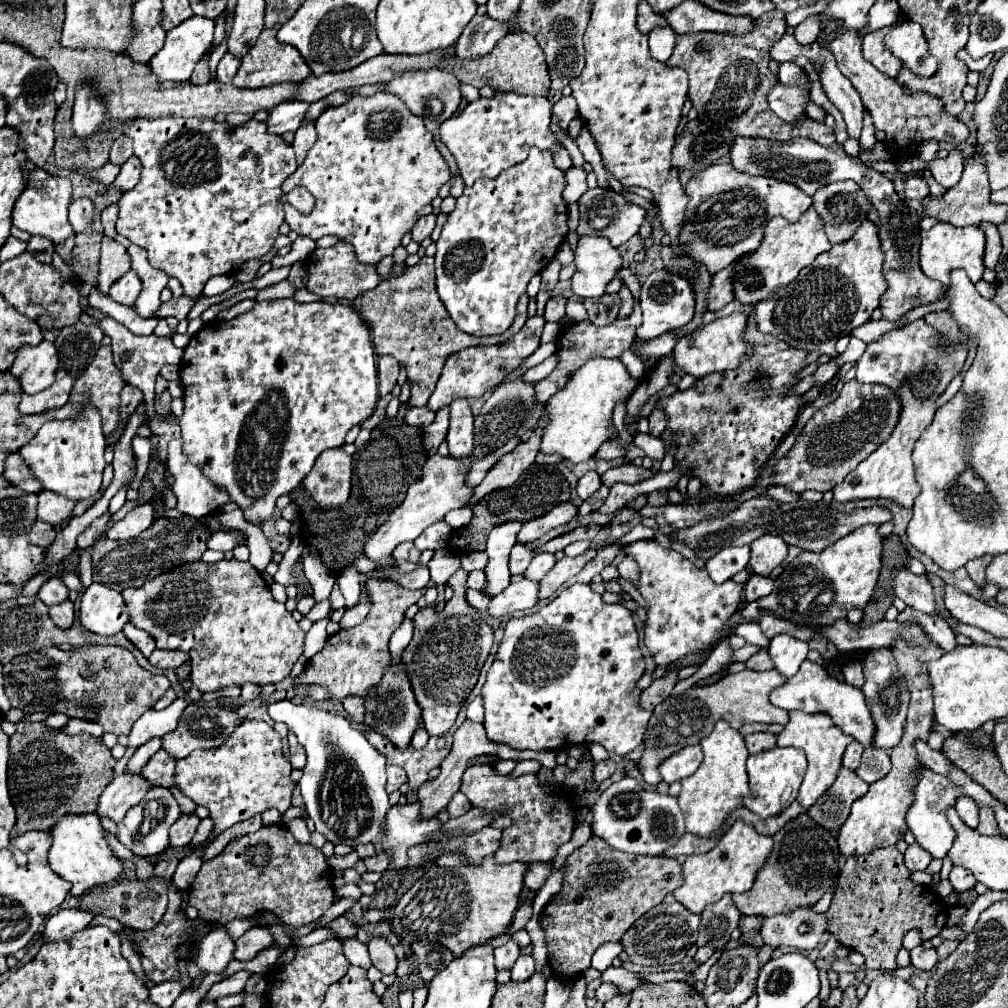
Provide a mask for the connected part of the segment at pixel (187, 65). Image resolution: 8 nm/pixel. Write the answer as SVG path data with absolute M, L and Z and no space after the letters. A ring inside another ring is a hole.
M194 15L180 23L178 27L174 27L172 31L168 31L164 47L150 59L148 67L158 77L158 81L188 81L194 71L194 65L210 53L212 43L214 43L214 21Z

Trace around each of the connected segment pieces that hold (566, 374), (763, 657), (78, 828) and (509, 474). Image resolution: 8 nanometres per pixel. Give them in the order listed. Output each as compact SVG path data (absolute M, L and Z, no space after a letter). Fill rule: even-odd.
M634 305L634 311L628 319L616 319L614 323L606 325L606 327L596 327L590 321L582 321L582 323L574 323L570 327L566 327L558 341L562 345L562 349L558 351L560 355L560 363L558 367L540 383L536 383L536 397L540 403L548 403L552 395L556 395L556 391L564 389L568 379L592 357L620 357L624 351L632 349L632 345L636 343L636 329L642 325L642 313L640 307Z
M760 649L756 655L752 655L746 661L746 667L748 669L754 669L754 671L766 671L766 669L774 669L774 663L772 663L768 651L766 649Z
M94 813L82 815L82 817L64 817L58 825L54 825L54 829L50 829L50 833L54 839L48 855L50 867L60 877L72 883L72 891L70 891L72 895L80 897L98 885L106 885L122 877L124 865L108 845L100 819L94 817Z
M542 421L542 425L538 425L532 431L528 441L520 443L512 453L508 453L502 461L498 461L498 465L494 469L490 469L486 479L476 487L476 493L470 499L470 507L474 503L478 503L484 495L488 495L490 491L516 483L516 479L522 475L522 471L536 461L536 455L540 451L540 441L544 435L544 427L546 427L546 421Z

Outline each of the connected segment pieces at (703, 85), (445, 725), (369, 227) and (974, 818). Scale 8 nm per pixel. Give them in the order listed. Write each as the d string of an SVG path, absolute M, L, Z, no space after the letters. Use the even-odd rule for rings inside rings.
M766 13L754 19L754 29L746 35L732 33L692 33L678 35L672 57L668 59L670 67L682 67L690 79L688 97L698 109L700 121L706 125L718 125L720 129L732 129L742 137L762 137L776 141L790 141L794 137L806 137L820 145L836 143L834 131L824 123L806 119L802 125L786 125L780 117L774 117L768 109L768 93L778 85L778 77L770 77L770 45L776 43L786 33L784 13Z
M460 569L448 579L454 597L442 611L428 605L416 613L412 619L414 637L402 653L402 663L410 677L416 701L422 707L422 721L428 735L444 735L454 725L460 707L478 681L480 669L490 655L494 641L494 631L488 619L466 601L466 577L468 573Z
M376 93L374 97L356 95L348 101L348 105L340 105L338 109L326 109L318 117L316 129L318 141L314 149L310 149L306 161L282 185L282 191L306 187L314 195L316 203L308 215L286 203L286 223L292 231L310 239L338 235L342 241L354 245L356 255L362 263L376 265L382 257L392 255L392 251L400 245L404 233L412 229L414 221L418 219L418 209L430 205L430 201L438 195L440 187L448 183L448 165L436 149L432 133L424 127L424 121L412 115L410 109L406 109L406 105L402 103L402 99L390 93Z
M960 797L956 801L956 811L968 827L972 827L972 829L978 827L978 805L970 797Z

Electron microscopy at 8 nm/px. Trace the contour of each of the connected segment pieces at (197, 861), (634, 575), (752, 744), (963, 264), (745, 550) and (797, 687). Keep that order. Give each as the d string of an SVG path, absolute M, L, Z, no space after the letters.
M244 719L244 723L234 729L232 737L226 739L226 745L212 749L212 751L198 751L190 757L176 763L176 785L178 789L188 795L196 805L204 805L210 809L210 819L214 821L214 831L210 839L196 847L192 855L180 861L172 883L178 885L180 891L186 891L190 883L194 881L200 865L202 865L202 851L206 845L224 829L252 819L258 813L264 813L266 809L276 807L280 813L284 813L290 807L292 791L296 783L290 779L292 765L282 753L282 739L274 731L272 725L264 721L250 721Z
M624 557L624 561L618 565L618 571L620 571L620 577L630 581L632 585L638 583L638 563L634 563L632 557Z
M752 733L752 735L746 735L744 739L750 753L760 753L776 745L776 735L772 733Z
M936 223L932 229L920 233L922 243L920 243L920 265L922 271L936 281L942 281L946 287L950 285L950 271L954 269L964 269L970 277L972 283L982 279L984 273L984 247L986 247L986 237L980 227L952 227L952 225L942 225Z
M726 547L706 563L706 569L716 583L724 583L746 569L748 555L750 547Z
M808 659L800 665L800 671L794 677L788 677L780 687L774 689L774 693L770 693L770 703L780 709L786 709L786 711L800 709L806 713L830 713L834 723L838 727L842 727L844 733L852 735L864 747L872 747L874 719L870 717L870 711L866 707L862 691L854 689L852 685L836 681L820 665L816 665Z

